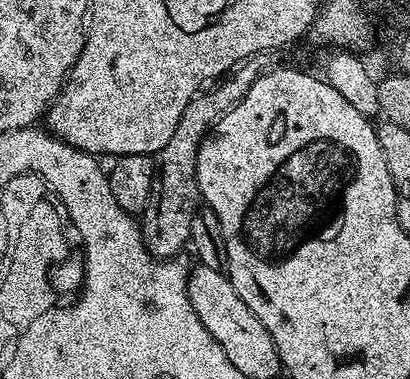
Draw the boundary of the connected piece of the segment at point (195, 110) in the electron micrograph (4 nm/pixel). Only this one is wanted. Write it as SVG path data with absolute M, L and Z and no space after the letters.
M264 54L251 56L227 78L201 91L199 96L192 99L190 106L182 110L182 118L178 118L178 127L174 129L170 142L166 142L166 146L162 146L162 150L155 153L154 186L150 190L150 202L144 207L140 224L144 244L153 256L176 258L181 255L180 251L183 248L189 247L190 226L194 222L194 214L202 207L196 173L200 143L208 131L248 93L253 82L268 71L270 67L268 60L269 57Z

